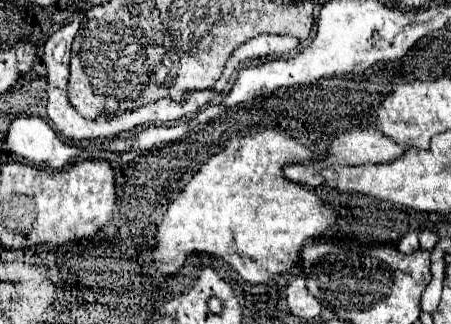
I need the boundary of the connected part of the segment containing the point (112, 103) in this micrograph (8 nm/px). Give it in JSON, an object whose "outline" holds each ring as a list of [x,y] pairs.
{"outline":[[[81,34],[75,36],[77,50],[71,50],[69,100],[75,110],[91,120],[101,116],[117,116],[127,112],[127,94],[95,94],[91,78],[87,76],[87,62],[81,58]]]}

